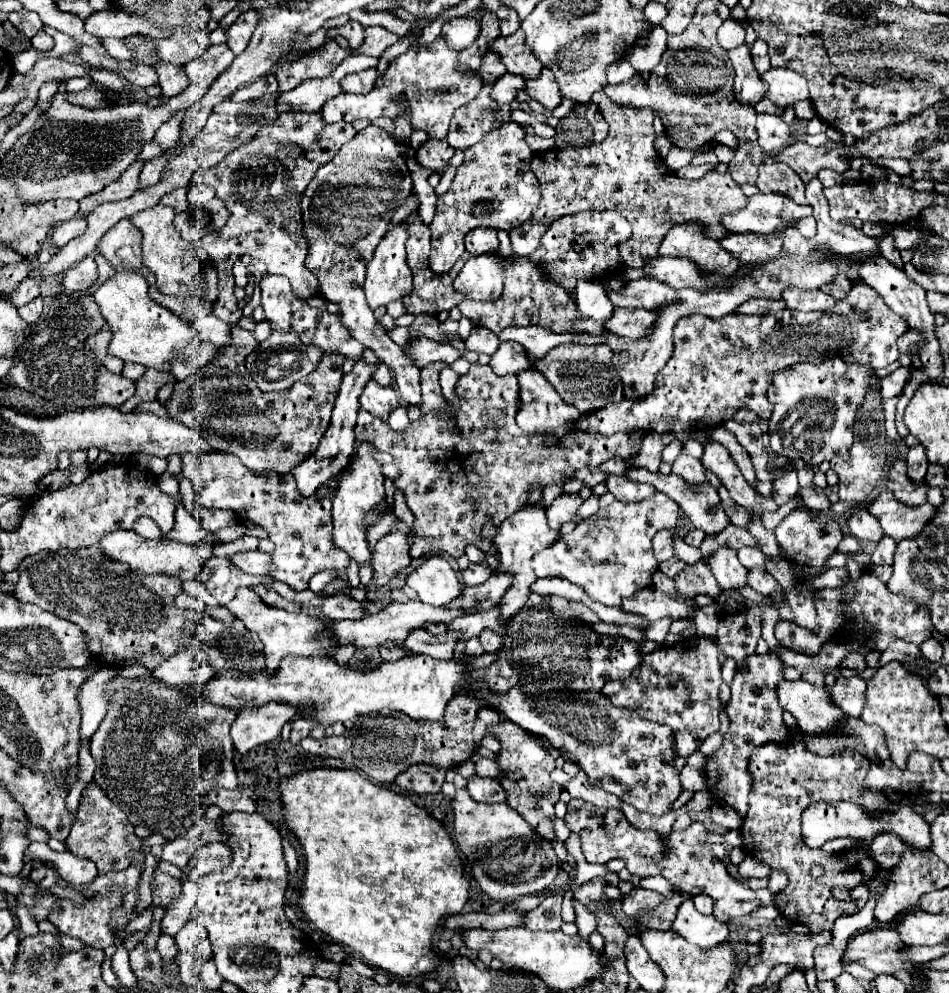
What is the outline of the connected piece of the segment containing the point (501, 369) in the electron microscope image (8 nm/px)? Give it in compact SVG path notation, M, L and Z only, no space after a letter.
M501 342L499 348L497 348L497 352L491 356L489 366L493 368L493 372L497 376L519 374L519 372L523 372L523 370L529 368L527 352L523 352L523 348L519 348L519 344Z

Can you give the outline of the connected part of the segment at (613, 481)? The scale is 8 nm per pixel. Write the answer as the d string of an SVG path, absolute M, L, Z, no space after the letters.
M613 474L607 476L605 484L607 484L609 492L621 502L639 502L655 492L655 488L649 484L633 484L625 476L613 476Z

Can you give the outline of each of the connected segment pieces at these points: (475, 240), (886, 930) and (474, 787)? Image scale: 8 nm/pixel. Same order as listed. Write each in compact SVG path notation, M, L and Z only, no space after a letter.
M475 228L475 232L467 234L465 248L467 248L469 256L493 254L499 248L497 230L493 230L493 228Z
M879 924L873 930L859 932L853 936L841 956L841 964L861 964L863 968L879 974L887 972L893 974L899 968L911 968L909 962L903 962L899 956L899 948L905 944L899 940L897 932L889 924Z
M473 774L469 776L467 790L477 802L505 802L503 788L499 786L495 778L483 778L483 776Z

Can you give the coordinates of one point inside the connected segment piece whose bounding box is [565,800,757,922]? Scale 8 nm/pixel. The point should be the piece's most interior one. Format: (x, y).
(605, 834)

